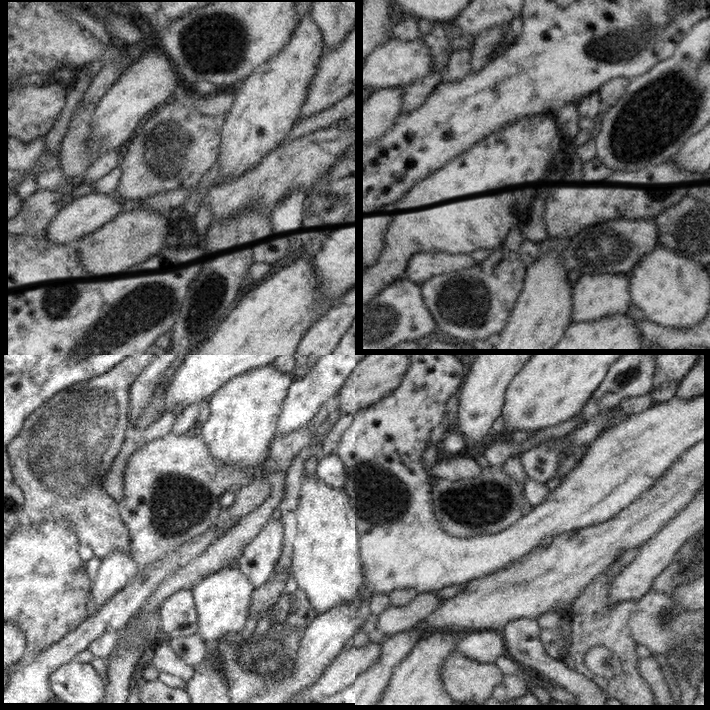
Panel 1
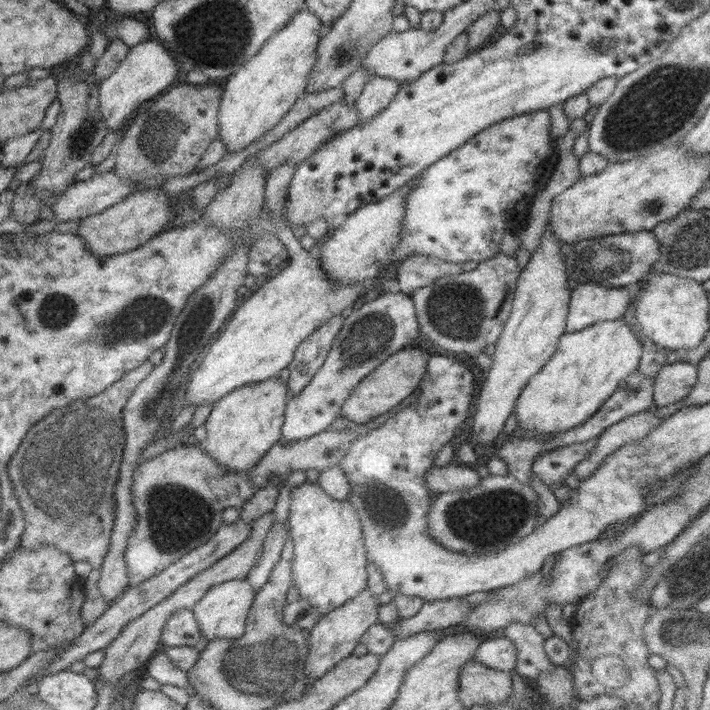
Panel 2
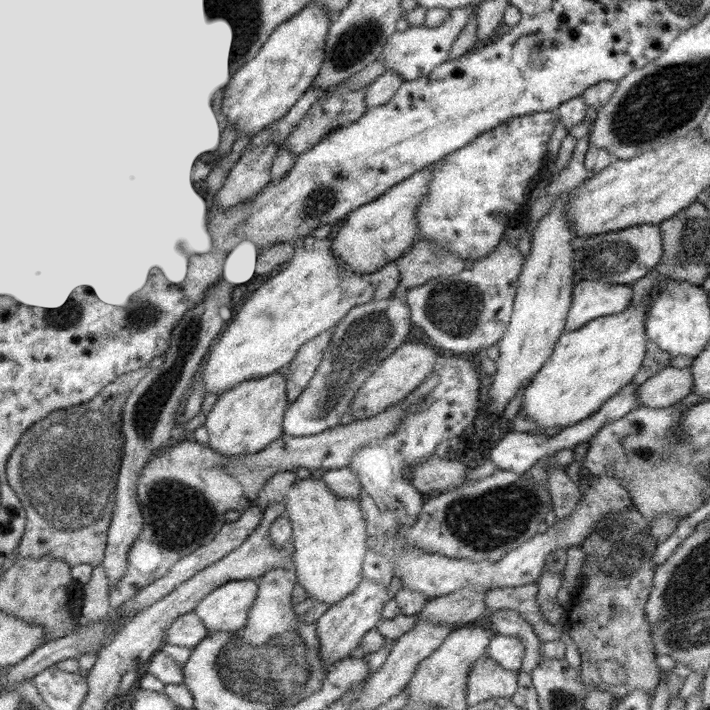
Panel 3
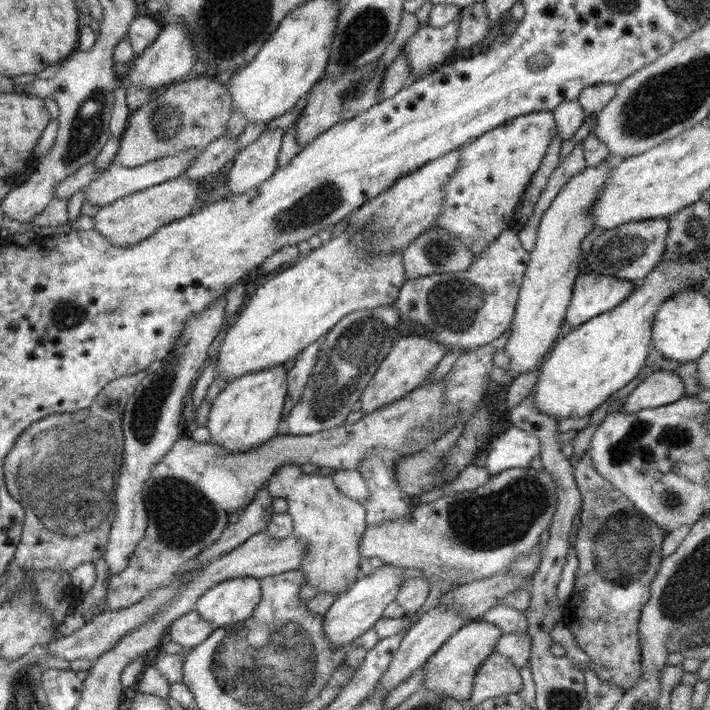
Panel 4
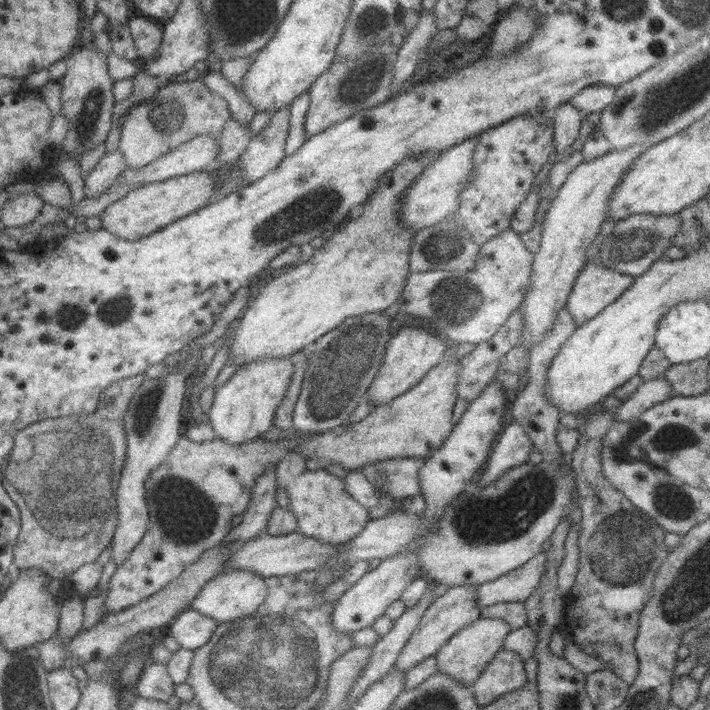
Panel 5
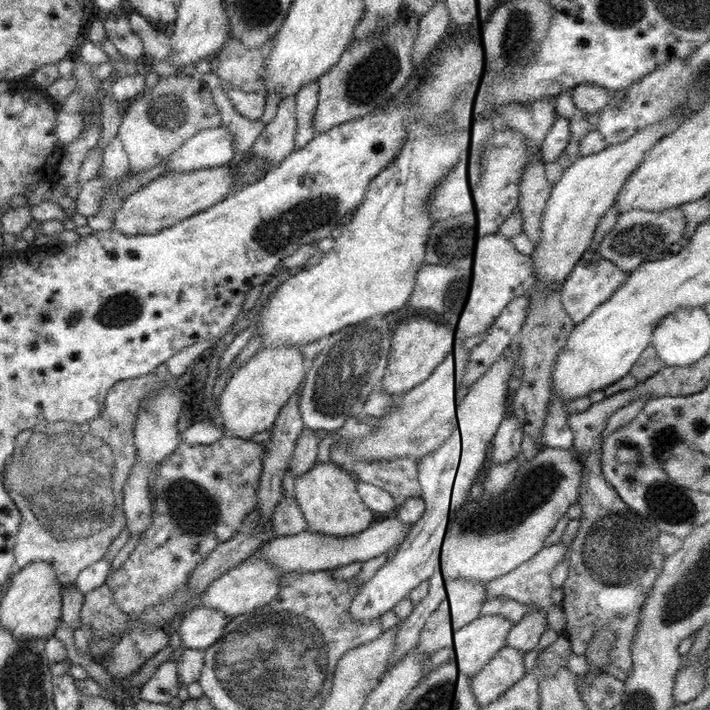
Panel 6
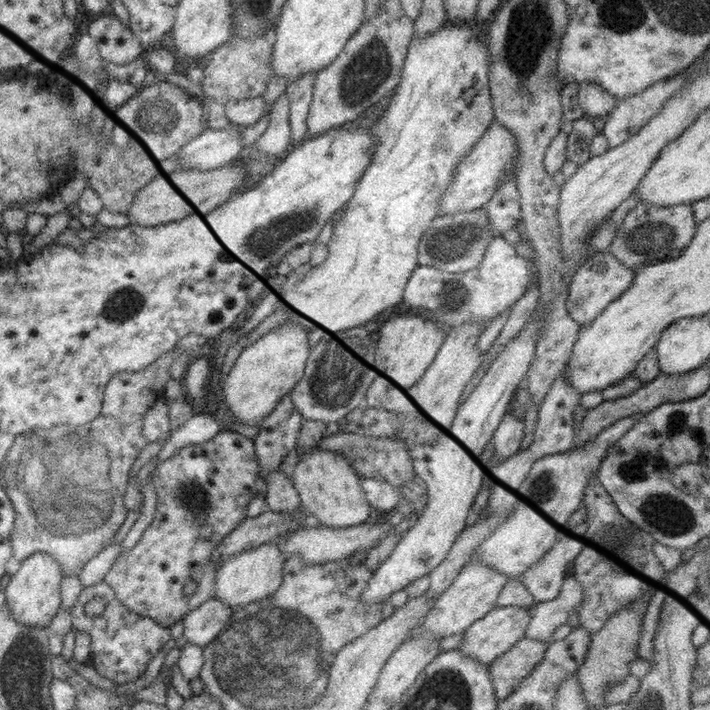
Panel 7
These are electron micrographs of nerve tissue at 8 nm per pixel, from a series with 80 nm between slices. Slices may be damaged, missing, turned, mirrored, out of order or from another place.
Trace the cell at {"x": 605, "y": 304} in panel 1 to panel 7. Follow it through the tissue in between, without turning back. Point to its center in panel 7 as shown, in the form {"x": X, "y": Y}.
{"x": 601, "y": 279}

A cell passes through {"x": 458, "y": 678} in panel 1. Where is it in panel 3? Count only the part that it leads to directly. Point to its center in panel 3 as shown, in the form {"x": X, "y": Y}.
{"x": 486, "y": 680}

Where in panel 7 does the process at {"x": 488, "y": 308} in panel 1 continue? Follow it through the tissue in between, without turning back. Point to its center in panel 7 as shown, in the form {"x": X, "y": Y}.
{"x": 477, "y": 296}

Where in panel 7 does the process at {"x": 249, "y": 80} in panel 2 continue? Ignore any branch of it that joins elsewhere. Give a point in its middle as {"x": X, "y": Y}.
{"x": 321, "y": 12}

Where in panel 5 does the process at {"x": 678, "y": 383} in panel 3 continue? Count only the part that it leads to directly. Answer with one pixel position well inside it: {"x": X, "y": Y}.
{"x": 654, "y": 391}

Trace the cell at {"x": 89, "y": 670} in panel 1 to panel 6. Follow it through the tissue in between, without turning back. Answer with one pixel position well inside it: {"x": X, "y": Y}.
{"x": 67, "y": 700}

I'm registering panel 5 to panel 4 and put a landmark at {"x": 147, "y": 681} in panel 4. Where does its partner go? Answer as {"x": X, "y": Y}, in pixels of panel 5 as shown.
{"x": 147, "y": 681}

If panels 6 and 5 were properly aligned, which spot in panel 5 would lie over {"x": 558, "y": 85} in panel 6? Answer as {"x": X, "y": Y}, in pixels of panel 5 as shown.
{"x": 564, "y": 85}

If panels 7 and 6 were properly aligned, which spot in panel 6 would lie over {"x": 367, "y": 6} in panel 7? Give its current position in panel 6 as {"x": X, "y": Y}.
{"x": 376, "y": 3}

